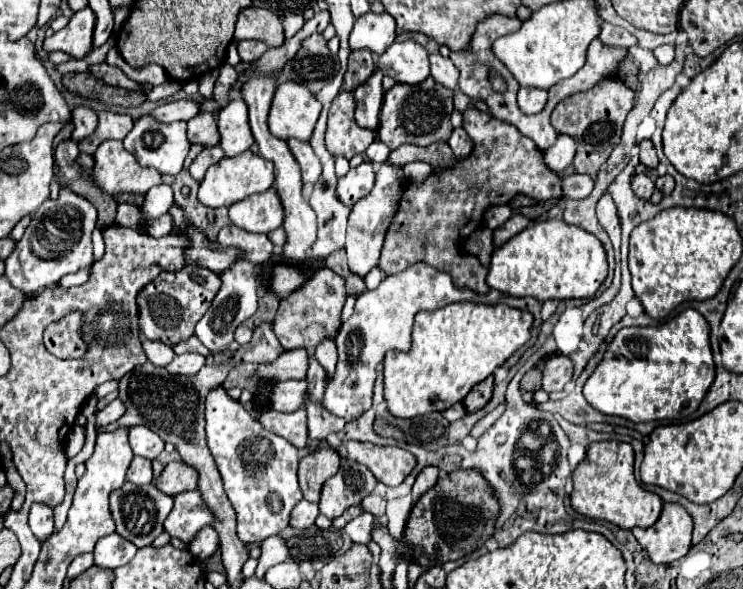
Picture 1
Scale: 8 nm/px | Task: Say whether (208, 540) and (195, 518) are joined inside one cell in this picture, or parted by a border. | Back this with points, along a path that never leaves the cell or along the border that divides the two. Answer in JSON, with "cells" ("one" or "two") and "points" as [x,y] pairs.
{"cells":"two","points":[[189,544],[192,542],[194,535],[200,529],[203,529],[205,526],[212,526]]}

